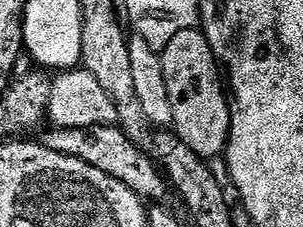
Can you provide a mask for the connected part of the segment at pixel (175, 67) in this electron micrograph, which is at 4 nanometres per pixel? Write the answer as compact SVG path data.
M200 28L179 31L179 35L175 35L175 39L171 39L171 43L167 43L167 47L160 50L159 54L164 92L171 103L175 134L202 159L210 159L216 153L218 156L224 150L229 128L229 103L204 33Z

